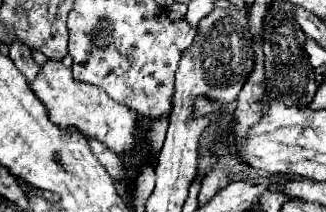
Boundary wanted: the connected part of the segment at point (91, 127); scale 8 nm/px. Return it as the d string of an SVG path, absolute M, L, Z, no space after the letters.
M48 59L42 65L42 69L38 71L36 79L30 83L30 89L46 107L52 123L56 123L60 127L72 125L72 127L76 127L78 133L84 133L84 135L90 135L90 137L102 141L114 153L124 153L124 151L134 149L136 121L138 121L136 111L124 107L122 103L116 103L100 87L94 87L94 85L74 79L72 69L64 67L62 61Z

